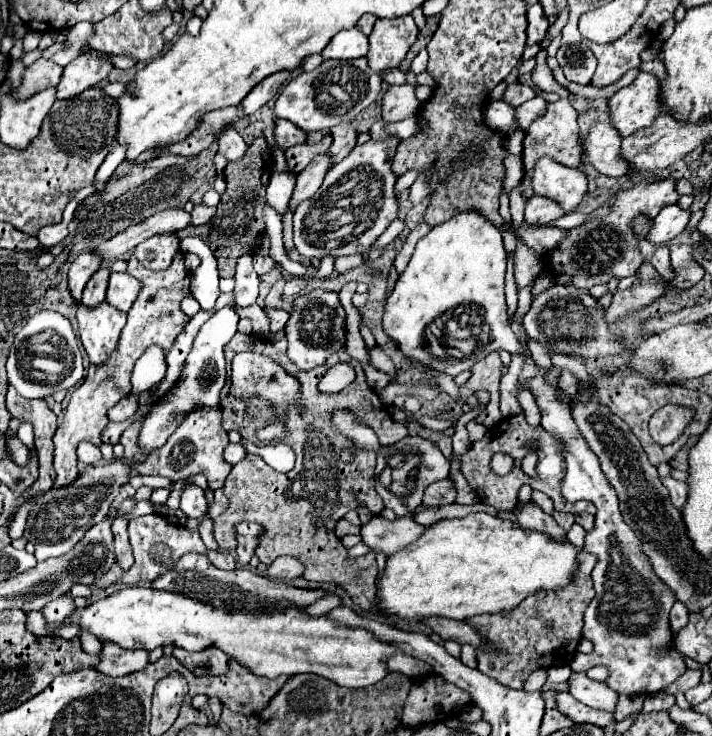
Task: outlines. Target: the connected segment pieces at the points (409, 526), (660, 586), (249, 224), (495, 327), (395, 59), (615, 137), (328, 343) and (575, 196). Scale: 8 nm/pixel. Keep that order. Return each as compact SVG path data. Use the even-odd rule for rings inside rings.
M413 512L395 520L387 520L379 514L361 526L363 542L373 552L383 552L385 556L391 556L397 550L403 550L411 542L419 540L423 532L425 532L425 526L415 522Z
M533 358L527 360L519 380L527 380L529 390L535 394L537 406L541 410L541 424L545 430L553 432L565 444L565 476L561 480L561 494L569 502L591 500L597 506L595 526L587 532L585 550L597 556L597 564L591 572L597 596L585 610L583 638L593 642L593 652L576 652L569 666L573 672L586 672L594 666L605 666L609 676L605 684L619 694L657 694L671 686L687 666L683 654L675 650L675 636L669 626L669 610L675 602L675 594L657 578L649 558L641 550L641 542L633 530L623 522L619 512L619 500L615 490L609 486L605 474L599 468L597 456L589 450L587 442L581 438L577 424L571 418L569 406L559 402L555 390L545 384L539 366Z
M255 138L255 142L249 146L245 158L241 158L241 162L231 162L225 168L225 182L227 182L226 191L221 197L217 206L217 214L213 216L211 222L205 224L205 232L203 228L185 228L181 232L177 232L179 238L187 238L187 236L199 236L217 256L219 262L219 276L221 278L231 278L235 274L235 264L237 258L245 252L251 252L249 248L245 248L245 242L249 242L253 236L261 234L265 230L263 218L261 218L261 208L265 204L265 186L271 174L271 150L267 146L267 140Z
M477 210L459 212L449 222L441 222L439 226L431 228L431 232L417 242L409 266L385 300L383 328L387 336L397 344L397 348L401 348L405 356L421 362L431 370L439 370L451 376L469 370L473 362L479 362L497 348L505 348L509 354L519 352L521 344L507 320L503 292L505 262L507 252L499 228Z
M411 14L393 20L377 20L369 36L369 66L377 74L385 68L399 66L411 44L417 40L417 34L419 28ZM389 22L393 22L393 26Z
M595 124L583 142L589 162L605 176L623 176L629 172L629 162L621 158L623 136L609 124Z
M315 288L307 294L299 294L293 300L293 308L307 308L307 312L291 312L289 322L285 324L285 338L289 342L287 346L287 358L299 368L299 370L311 370L315 366L321 366L331 354L339 352L345 346L345 310L339 302L337 292ZM331 306L339 306L339 312L333 312Z
M541 158L533 170L533 190L537 196L557 202L565 214L571 214L587 194L587 176L577 168Z

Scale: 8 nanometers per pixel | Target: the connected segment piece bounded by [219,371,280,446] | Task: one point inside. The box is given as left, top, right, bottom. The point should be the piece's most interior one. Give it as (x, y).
(242, 415)

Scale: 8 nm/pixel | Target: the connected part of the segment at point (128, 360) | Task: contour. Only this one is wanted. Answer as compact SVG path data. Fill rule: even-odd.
M177 252L173 258L173 264L163 270L163 272L153 272L147 270L137 262L137 258L129 258L129 268L127 272L135 276L141 282L141 292L137 300L133 302L131 310L127 312L127 324L121 332L117 348L109 354L109 358L95 366L91 364L87 370L87 378L83 384L79 384L71 400L65 408L63 422L59 424L55 432L55 482L53 490L61 486L69 486L79 478L79 468L77 468L77 446L79 442L91 442L95 446L101 446L101 434L105 426L109 424L107 410L113 408L123 396L131 392L131 372L137 362L137 358L149 348L149 346L159 346L163 352L169 352L175 344L177 334L183 330L187 322L187 314L181 310L181 300L189 296L189 272L183 264L183 252Z

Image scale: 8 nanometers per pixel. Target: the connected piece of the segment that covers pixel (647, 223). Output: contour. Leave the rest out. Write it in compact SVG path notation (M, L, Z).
M639 214L637 218L633 218L633 230L639 236L647 236L649 230L651 230L651 226L653 226L653 220L647 218L645 214Z

